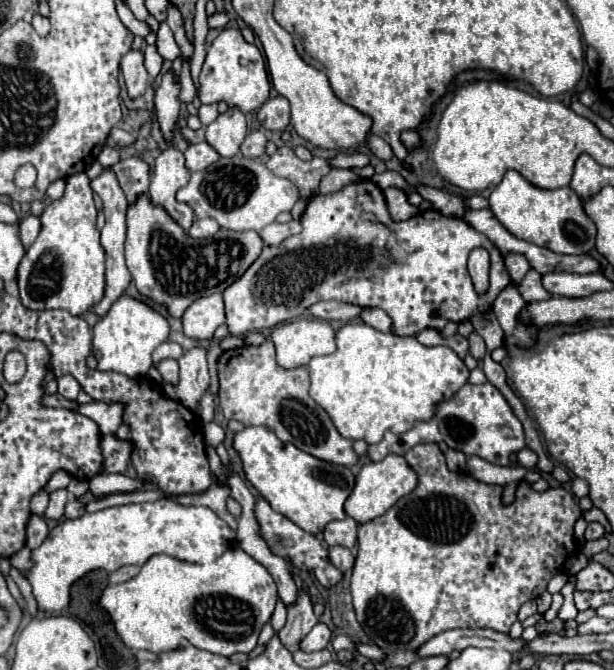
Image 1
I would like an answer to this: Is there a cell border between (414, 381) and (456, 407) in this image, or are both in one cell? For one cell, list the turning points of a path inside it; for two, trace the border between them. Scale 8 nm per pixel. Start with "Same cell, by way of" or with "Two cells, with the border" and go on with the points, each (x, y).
Two cells, with the border (369, 446), (382, 441), (388, 431), (402, 434), (414, 428), (416, 423), (431, 421), (438, 405), (452, 399), (468, 382)

